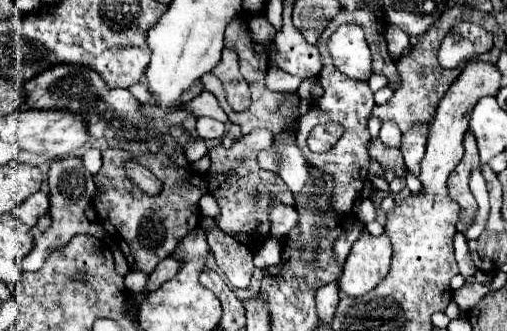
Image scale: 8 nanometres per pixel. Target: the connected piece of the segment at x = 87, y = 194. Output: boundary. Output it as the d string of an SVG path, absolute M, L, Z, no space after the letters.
M69 157L69 159L61 159L61 161L55 161L49 169L49 189L51 189L51 195L49 195L49 201L51 201L51 207L49 207L49 215L51 215L51 227L45 229L43 233L35 235L35 243L33 243L33 249L31 253L23 259L23 271L39 271L49 253L55 251L55 249L61 249L65 247L73 235L77 233L87 233L87 235L95 235L99 239L103 239L107 235L105 227L99 225L99 223L91 223L87 217L85 217L85 207L91 203L93 199L93 193L95 193L95 183L93 183L93 175L83 167L81 159L79 157Z

